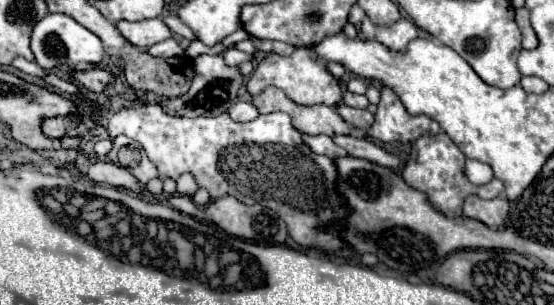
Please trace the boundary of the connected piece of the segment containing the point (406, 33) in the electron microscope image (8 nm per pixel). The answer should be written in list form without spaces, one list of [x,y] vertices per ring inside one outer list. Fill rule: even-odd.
[[[364,18],[360,30],[366,40],[376,40],[386,48],[392,48],[392,52],[404,52],[408,42],[418,38],[418,28],[406,18],[398,20],[392,26],[374,26],[370,18]]]

